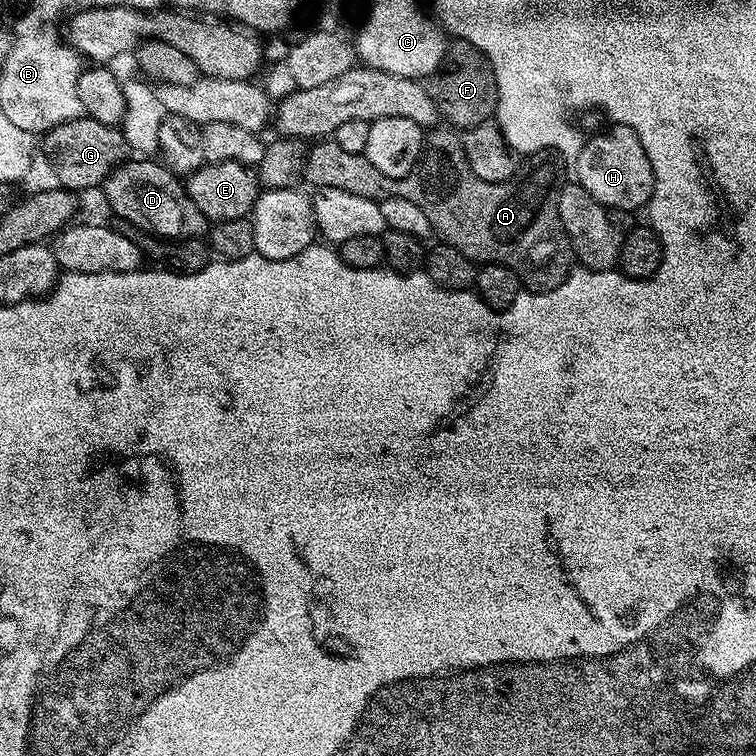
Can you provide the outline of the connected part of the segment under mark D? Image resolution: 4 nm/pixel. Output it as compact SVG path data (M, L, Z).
M128 158L115 168L104 180L104 200L112 207L112 216L130 222L149 236L163 238L168 242L183 242L205 235L204 215L188 197L188 189L181 177L152 158Z

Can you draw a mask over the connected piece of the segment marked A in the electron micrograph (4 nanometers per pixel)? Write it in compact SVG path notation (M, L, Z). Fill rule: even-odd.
M433 127L425 135L424 150L420 153L420 160L414 166L412 173L401 180L386 178L386 174L374 170L374 166L370 166L370 162L362 154L350 154L347 150L342 150L342 146L338 146L332 138L321 139L307 149L304 158L304 180L312 183L313 189L346 190L349 194L358 194L358 198L370 198L377 202L391 196L406 198L414 202L414 206L422 206L422 214L430 218L433 233L437 237L440 235L439 239L443 243L466 254L466 258L470 258L477 265L501 264L514 270L525 285L555 286L566 279L574 267L574 257L570 238L558 214L558 198L566 183L564 157L559 152L551 150L531 153L525 159L528 161L525 164L523 161L510 179L506 182L498 182L499 187L492 188L491 185L477 183L475 176L472 176L468 170L462 155L461 137L451 127L440 127Z

